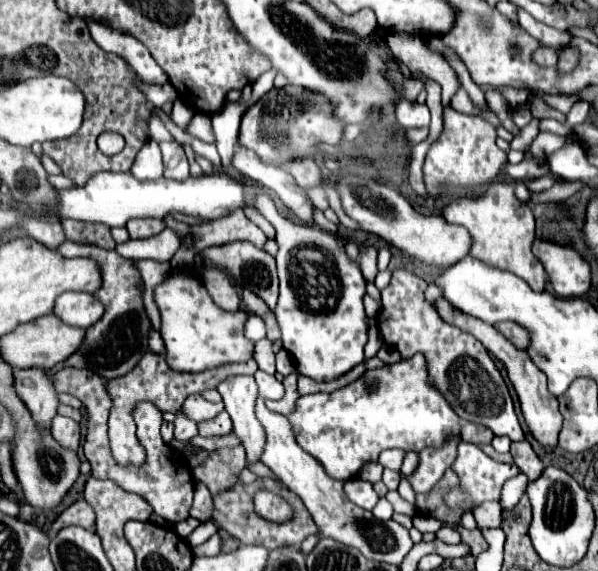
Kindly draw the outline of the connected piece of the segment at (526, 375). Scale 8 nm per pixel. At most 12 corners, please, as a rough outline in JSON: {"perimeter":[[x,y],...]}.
{"perimeter":[[436,299],[444,321],[474,335],[508,369],[524,421],[556,447],[558,399],[524,349],[492,325]]}

